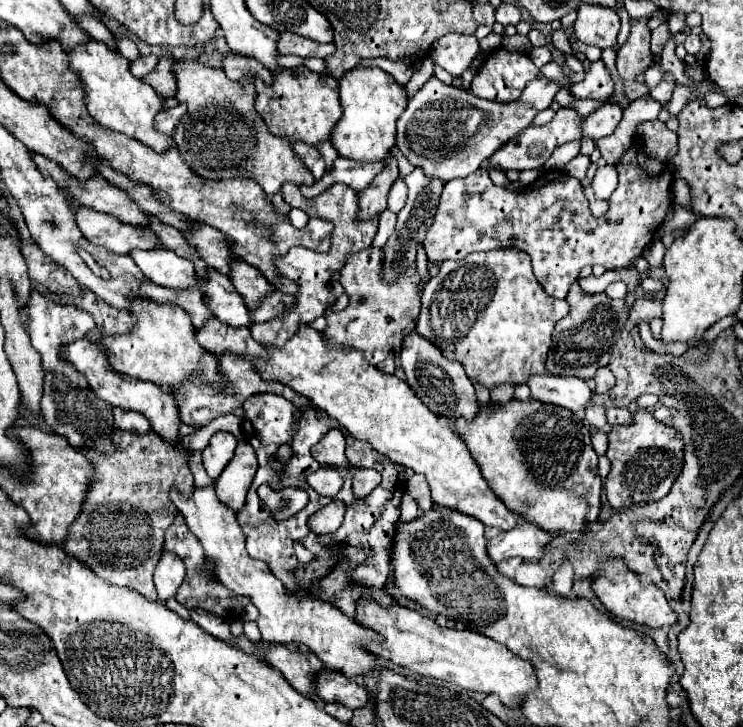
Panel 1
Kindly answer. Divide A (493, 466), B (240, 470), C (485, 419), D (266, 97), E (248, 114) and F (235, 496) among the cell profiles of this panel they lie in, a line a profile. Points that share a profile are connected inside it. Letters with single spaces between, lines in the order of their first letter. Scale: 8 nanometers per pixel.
A C
B F
D
E

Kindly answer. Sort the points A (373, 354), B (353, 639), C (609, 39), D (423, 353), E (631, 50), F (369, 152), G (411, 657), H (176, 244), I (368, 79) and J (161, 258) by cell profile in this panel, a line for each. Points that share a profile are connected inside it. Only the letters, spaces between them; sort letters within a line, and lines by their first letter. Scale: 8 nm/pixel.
A
B
C
D
E
F I
G
H
J

